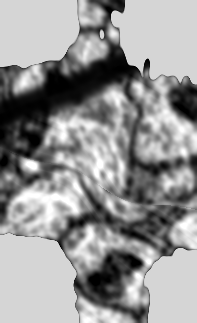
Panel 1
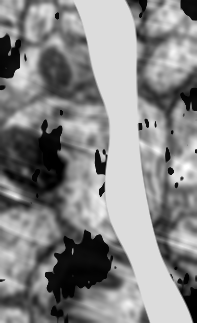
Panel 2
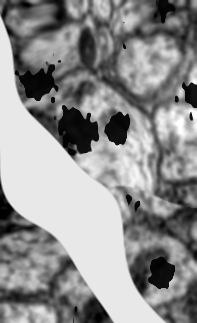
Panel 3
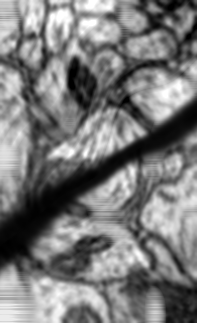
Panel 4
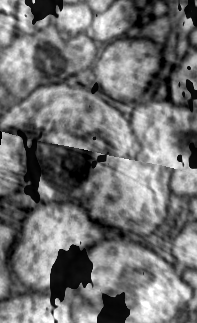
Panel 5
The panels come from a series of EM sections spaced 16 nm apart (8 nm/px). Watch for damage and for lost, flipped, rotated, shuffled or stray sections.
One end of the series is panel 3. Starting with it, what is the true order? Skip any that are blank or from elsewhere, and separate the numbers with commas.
3, 2, 4, 5, 1

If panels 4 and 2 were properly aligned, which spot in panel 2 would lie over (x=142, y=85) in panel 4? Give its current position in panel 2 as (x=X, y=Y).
(x=159, y=64)

